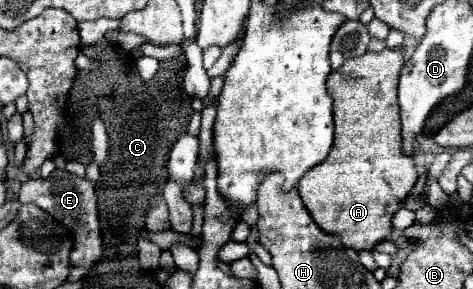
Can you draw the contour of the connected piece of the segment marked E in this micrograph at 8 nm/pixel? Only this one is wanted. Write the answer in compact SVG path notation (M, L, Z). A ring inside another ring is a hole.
M55 170L49 180L27 180L21 186L21 204L35 202L39 208L47 210L55 216L75 240L75 250L71 252L71 266L73 268L91 268L103 256L103 242L101 242L101 228L97 216L97 202L95 202L95 186L87 178L77 178L65 170Z

